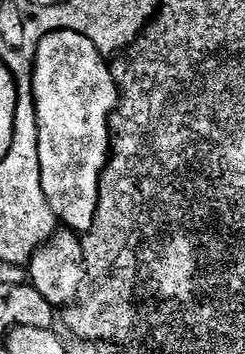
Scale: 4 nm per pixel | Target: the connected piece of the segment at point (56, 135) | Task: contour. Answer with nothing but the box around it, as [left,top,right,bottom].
[33,30,118,235]

